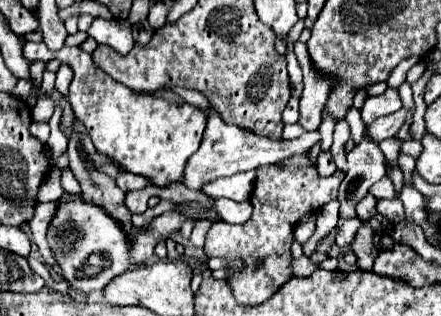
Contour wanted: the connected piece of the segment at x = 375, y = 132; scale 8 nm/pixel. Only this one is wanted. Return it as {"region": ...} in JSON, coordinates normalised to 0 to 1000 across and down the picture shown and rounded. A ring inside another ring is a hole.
{"region":[[[918,342],[905,348],[905,361],[887,361],[873,373],[850,373],[841,392],[828,399],[828,430],[846,443],[850,456],[868,449],[873,437],[891,437],[900,411],[909,405],[909,386],[918,386]]]}

